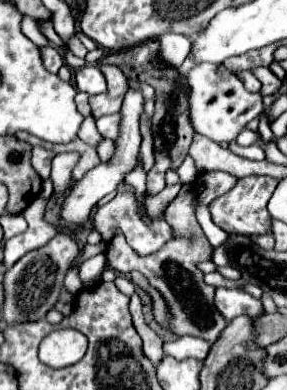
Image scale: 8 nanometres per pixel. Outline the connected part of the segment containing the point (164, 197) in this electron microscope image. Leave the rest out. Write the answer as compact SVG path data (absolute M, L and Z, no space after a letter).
M183 183L165 185L165 189L159 191L159 193L155 193L155 195L149 195L149 193L145 191L145 207L147 207L149 215L153 215L153 217L161 215L161 213L167 209L167 205L177 197L177 193L181 191L181 187L183 187Z

